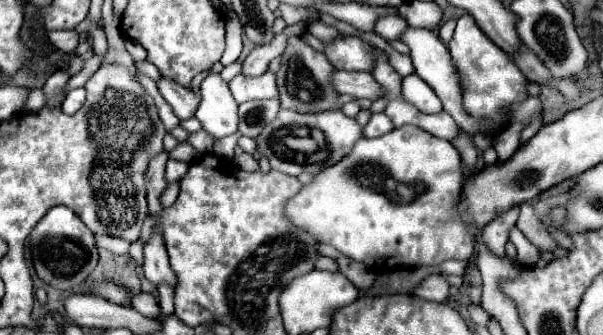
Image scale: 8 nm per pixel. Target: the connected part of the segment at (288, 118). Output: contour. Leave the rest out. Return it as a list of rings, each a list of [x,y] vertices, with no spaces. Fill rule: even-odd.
[[[281,110],[279,116],[277,116],[277,120],[265,126],[265,130],[263,130],[263,134],[257,138],[257,142],[259,142],[261,152],[269,158],[269,164],[271,164],[273,170],[279,170],[279,172],[289,174],[289,176],[299,176],[299,174],[303,174],[303,172],[317,174],[317,172],[321,172],[323,168],[335,166],[343,156],[347,156],[347,154],[351,152],[351,148],[355,146],[355,142],[361,140],[361,138],[365,138],[365,134],[363,134],[363,126],[359,126],[359,122],[357,122],[355,118],[345,116],[341,110],[335,110],[335,112],[319,112],[319,114],[311,114],[311,116],[303,116],[303,114],[297,114],[297,112],[291,112],[291,110]],[[291,124],[307,126],[307,128],[319,128],[319,130],[325,134],[325,138],[327,138],[327,144],[329,144],[329,148],[331,148],[331,156],[329,156],[323,164],[303,164],[303,166],[299,166],[299,164],[295,164],[295,162],[279,160],[277,154],[275,154],[275,150],[273,150],[273,146],[269,144],[269,140],[271,140],[271,134],[273,134],[275,130],[279,130],[279,128],[283,128],[283,126],[291,126]]]

